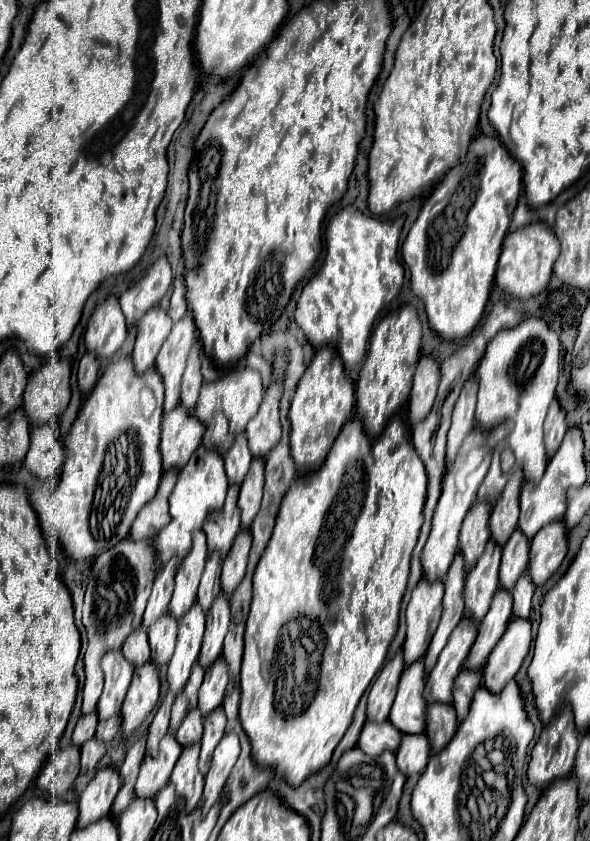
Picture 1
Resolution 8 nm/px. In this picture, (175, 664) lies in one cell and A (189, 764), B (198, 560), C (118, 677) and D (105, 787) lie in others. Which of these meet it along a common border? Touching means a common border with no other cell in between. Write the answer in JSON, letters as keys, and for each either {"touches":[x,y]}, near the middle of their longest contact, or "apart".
{"A":"apart","B":{"touches":[188,610]},"C":"apart","D":"apart"}

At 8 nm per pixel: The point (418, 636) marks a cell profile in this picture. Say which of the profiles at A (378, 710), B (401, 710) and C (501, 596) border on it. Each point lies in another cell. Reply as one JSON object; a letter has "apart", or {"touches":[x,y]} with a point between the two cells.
{"A":{"touches":[403,657]},"B":{"touches":[413,661]},"C":"apart"}

